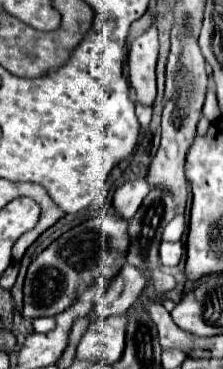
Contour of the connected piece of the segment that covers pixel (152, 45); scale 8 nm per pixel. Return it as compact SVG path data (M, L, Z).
M147 28L129 50L129 82L137 92L137 102L151 106L155 100L155 64L159 54L157 28Z

